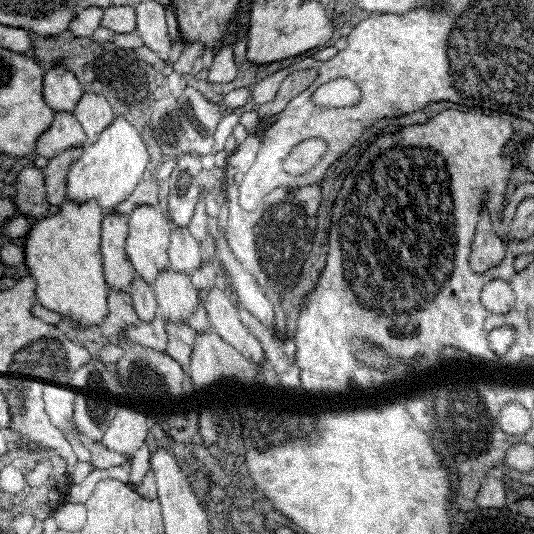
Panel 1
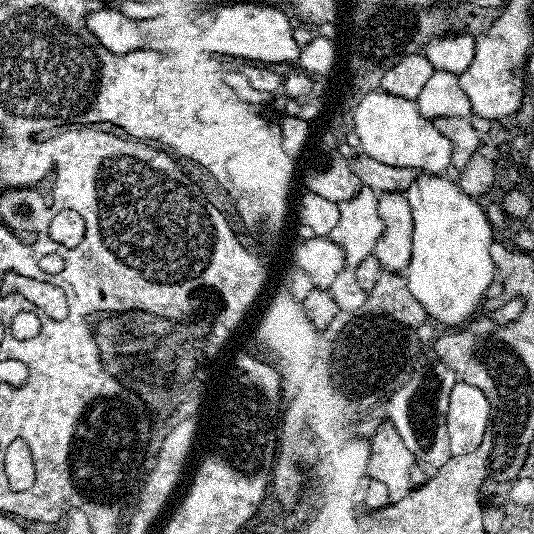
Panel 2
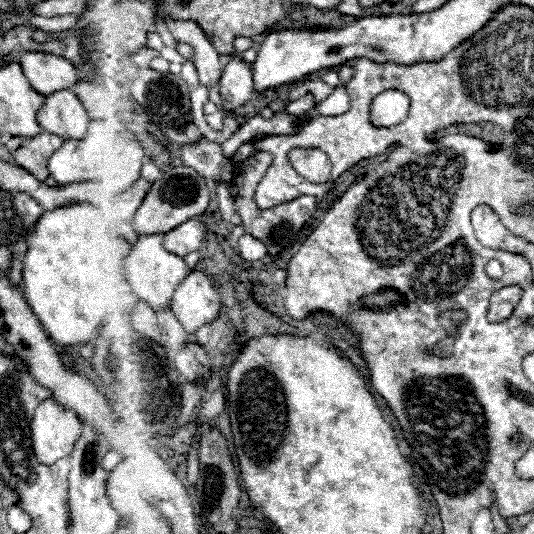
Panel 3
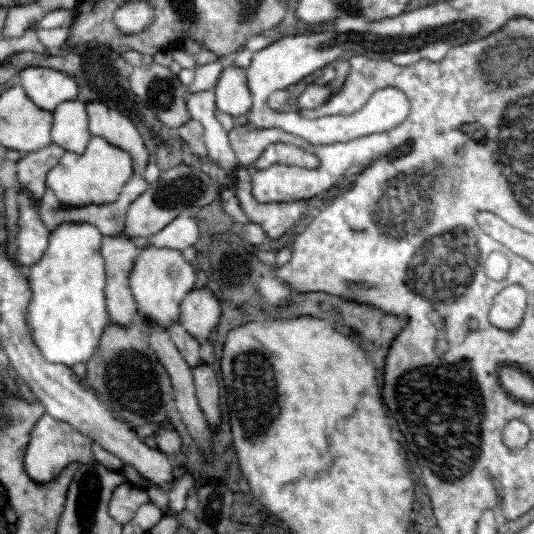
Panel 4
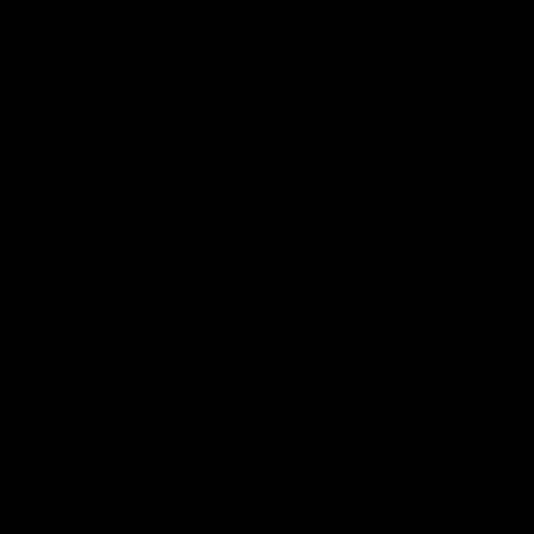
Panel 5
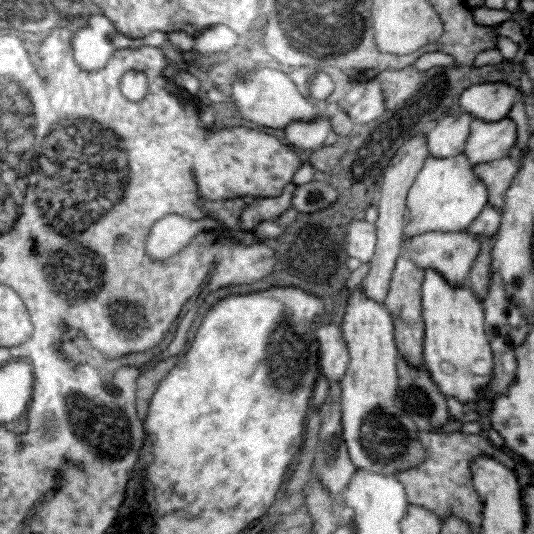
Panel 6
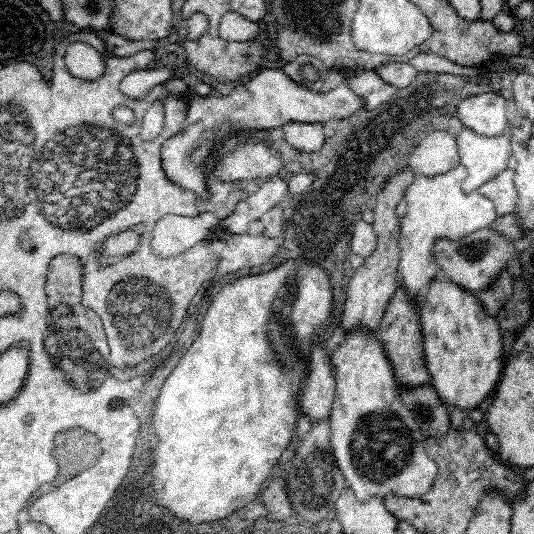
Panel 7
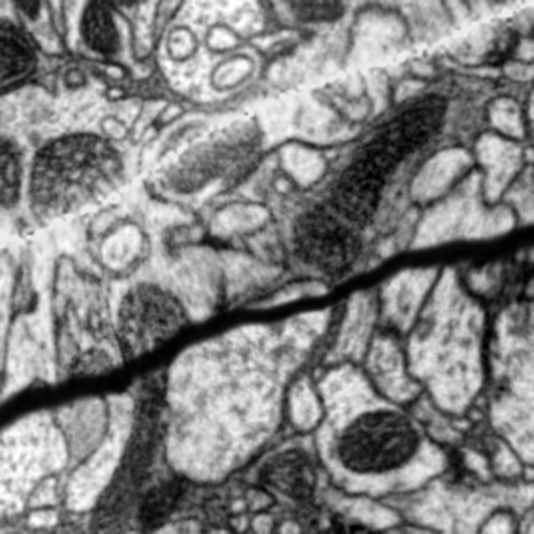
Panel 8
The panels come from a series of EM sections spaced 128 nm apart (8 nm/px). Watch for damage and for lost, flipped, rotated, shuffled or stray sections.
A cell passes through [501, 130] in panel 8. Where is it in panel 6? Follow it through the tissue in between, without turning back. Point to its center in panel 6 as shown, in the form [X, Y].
[492, 102]

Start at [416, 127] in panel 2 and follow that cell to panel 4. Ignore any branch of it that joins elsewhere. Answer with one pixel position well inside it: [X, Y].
[95, 178]

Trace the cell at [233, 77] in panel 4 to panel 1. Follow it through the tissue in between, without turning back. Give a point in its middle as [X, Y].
[222, 70]

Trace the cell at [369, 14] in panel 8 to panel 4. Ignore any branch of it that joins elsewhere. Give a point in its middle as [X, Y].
[131, 18]

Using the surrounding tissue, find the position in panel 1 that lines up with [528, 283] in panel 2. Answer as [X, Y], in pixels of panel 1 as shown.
[0, 305]

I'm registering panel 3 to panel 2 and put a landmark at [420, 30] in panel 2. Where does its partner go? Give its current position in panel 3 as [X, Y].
[78, 41]

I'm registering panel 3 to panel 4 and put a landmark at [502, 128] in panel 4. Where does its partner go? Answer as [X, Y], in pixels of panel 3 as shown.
[503, 135]

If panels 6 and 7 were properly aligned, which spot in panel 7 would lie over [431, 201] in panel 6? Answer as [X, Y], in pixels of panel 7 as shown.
[435, 202]

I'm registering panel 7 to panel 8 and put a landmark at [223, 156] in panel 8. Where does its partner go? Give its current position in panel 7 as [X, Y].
[231, 154]

